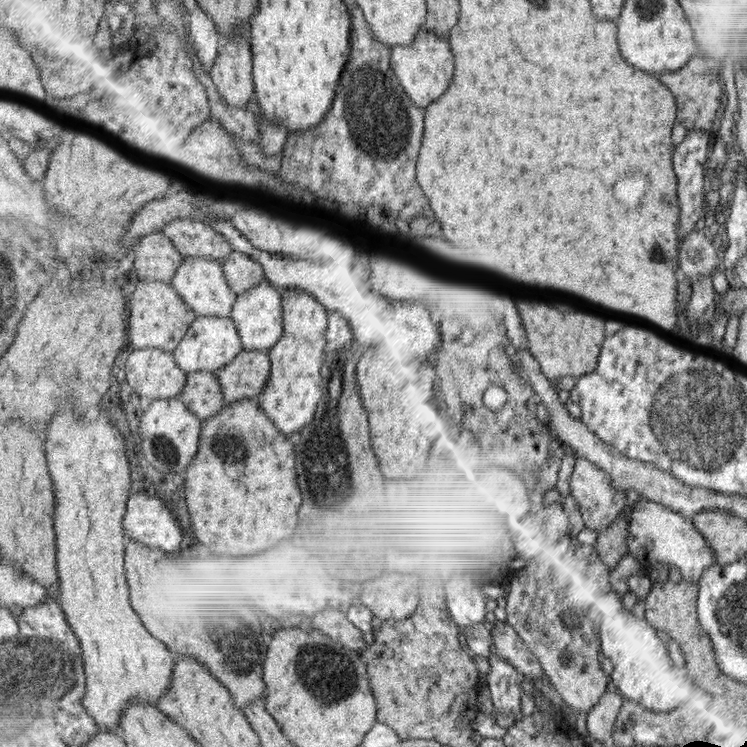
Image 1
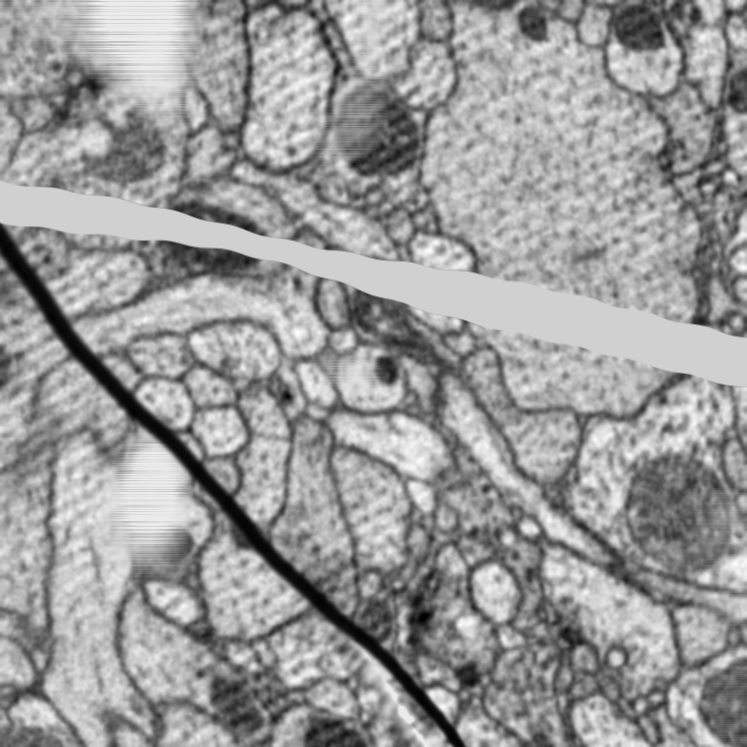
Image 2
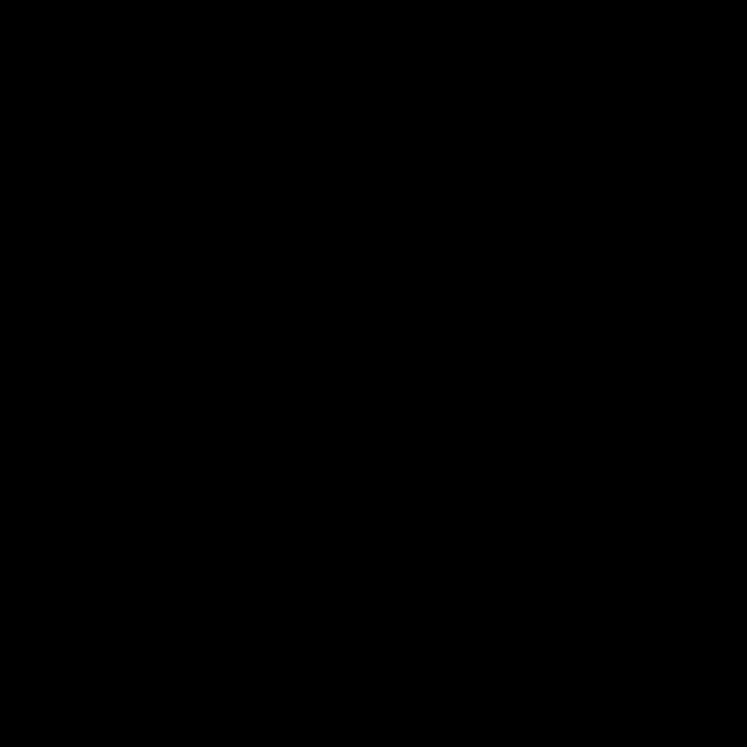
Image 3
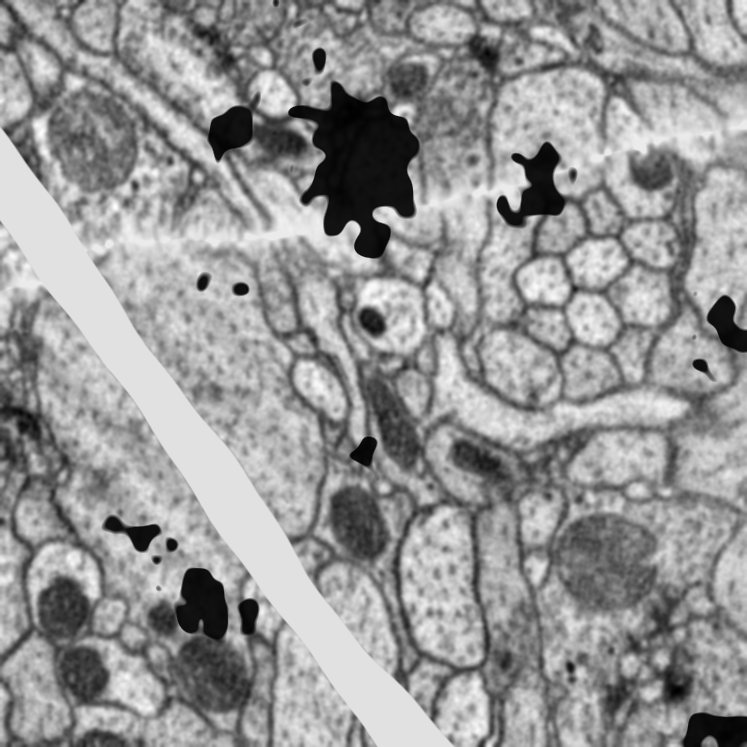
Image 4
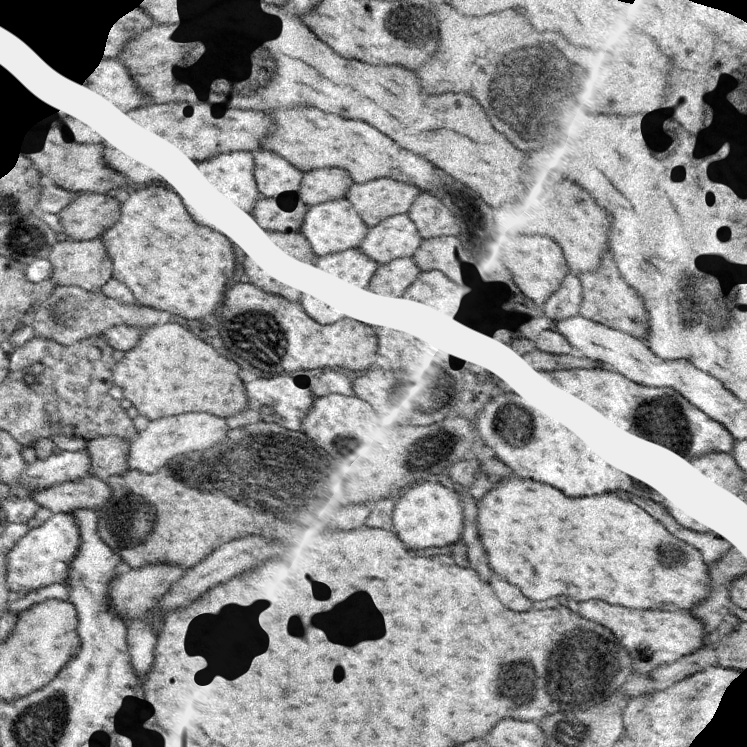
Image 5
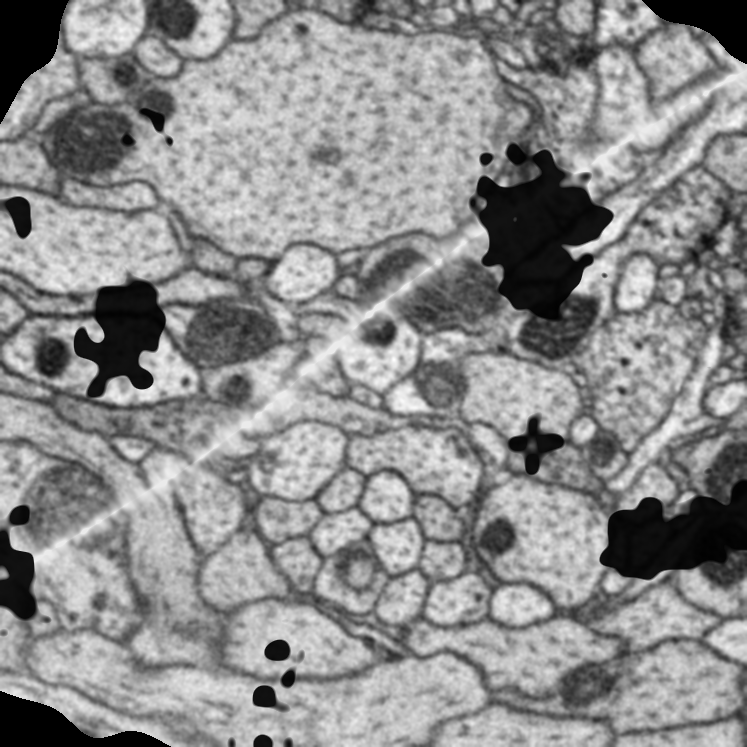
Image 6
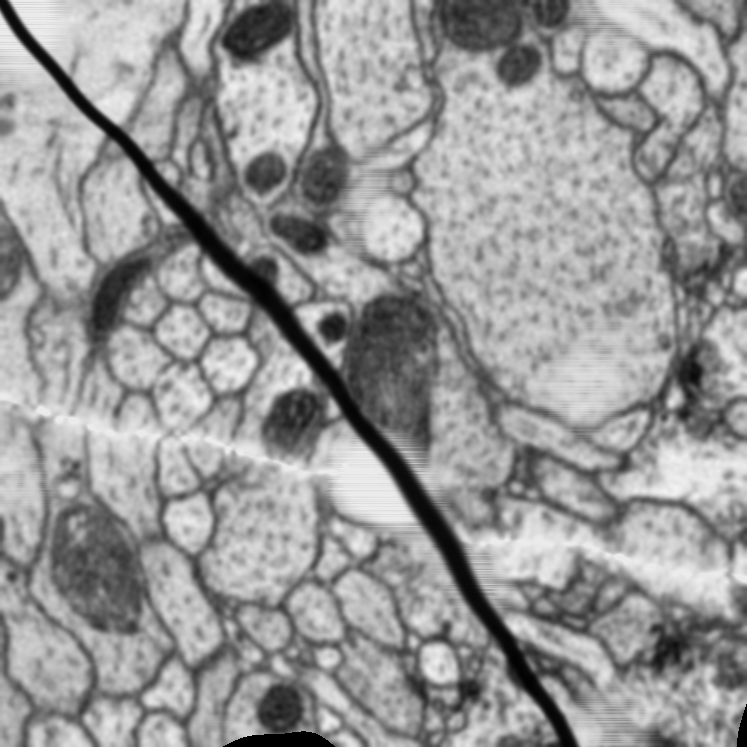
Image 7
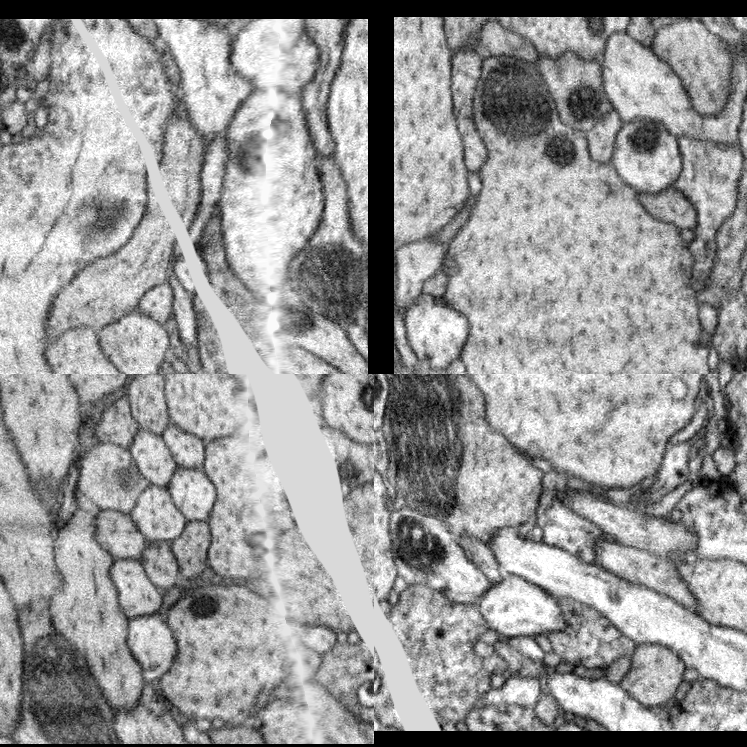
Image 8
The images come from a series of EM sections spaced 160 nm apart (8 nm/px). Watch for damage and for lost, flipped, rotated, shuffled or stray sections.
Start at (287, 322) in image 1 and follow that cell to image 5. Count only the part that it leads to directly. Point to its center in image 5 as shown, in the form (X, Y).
(274, 335)

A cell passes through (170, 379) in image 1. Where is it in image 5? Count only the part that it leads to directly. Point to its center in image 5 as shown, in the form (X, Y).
(321, 186)

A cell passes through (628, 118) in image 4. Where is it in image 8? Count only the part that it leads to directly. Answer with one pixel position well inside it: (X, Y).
(151, 638)

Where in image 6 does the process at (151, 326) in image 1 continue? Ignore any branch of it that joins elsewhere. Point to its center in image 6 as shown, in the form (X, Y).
(352, 578)

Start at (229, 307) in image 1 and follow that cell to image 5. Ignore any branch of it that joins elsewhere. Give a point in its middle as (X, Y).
(397, 238)

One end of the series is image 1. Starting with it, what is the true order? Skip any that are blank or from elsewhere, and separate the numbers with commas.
1, 2, 4, 6, 8, 7, 5

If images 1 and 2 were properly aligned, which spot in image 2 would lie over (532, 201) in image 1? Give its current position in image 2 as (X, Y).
(532, 206)

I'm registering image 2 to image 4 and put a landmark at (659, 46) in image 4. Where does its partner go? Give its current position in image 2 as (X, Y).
(166, 688)

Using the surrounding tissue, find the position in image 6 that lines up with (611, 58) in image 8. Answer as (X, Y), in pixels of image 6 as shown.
(93, 26)

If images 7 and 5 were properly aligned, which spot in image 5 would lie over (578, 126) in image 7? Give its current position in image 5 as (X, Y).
(446, 724)

